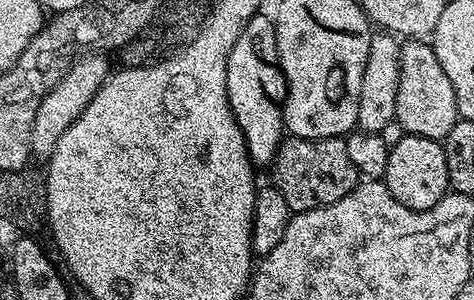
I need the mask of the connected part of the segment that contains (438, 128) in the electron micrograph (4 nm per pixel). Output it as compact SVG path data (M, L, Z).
M420 38L409 39L400 50L400 81L395 120L404 127L405 133L443 141L444 136L450 134L450 126L454 126L457 118L454 86L450 86L450 78L446 78L446 70L442 70L442 62L438 62L438 54L434 54L431 43Z

